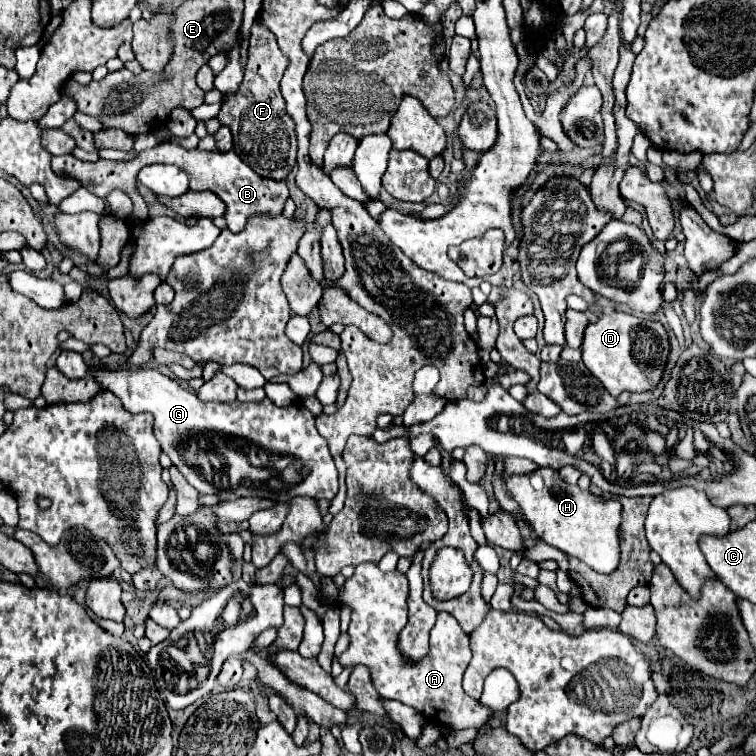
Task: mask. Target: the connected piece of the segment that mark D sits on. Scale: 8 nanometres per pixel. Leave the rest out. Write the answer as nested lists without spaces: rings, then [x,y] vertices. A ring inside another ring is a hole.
[[[613,312],[613,314],[603,314],[603,316],[599,316],[597,322],[587,324],[581,350],[583,350],[583,364],[587,366],[587,370],[605,386],[605,390],[611,396],[619,396],[623,390],[647,392],[653,386],[657,386],[657,382],[661,380],[661,374],[663,374],[663,366],[669,356],[669,342],[667,342],[667,332],[659,322],[655,322],[647,316]]]

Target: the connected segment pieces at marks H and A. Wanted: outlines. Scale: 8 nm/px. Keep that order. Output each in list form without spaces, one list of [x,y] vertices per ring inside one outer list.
[[[537,468],[531,474],[515,474],[509,476],[505,480],[505,490],[507,496],[513,498],[519,508],[521,514],[525,516],[527,524],[533,528],[533,532],[549,546],[559,548],[561,552],[569,554],[569,556],[577,556],[581,562],[585,562],[587,566],[591,566],[595,572],[599,574],[611,574],[617,564],[619,564],[619,538],[617,538],[617,530],[621,524],[621,504],[617,500],[605,500],[601,496],[593,496],[589,490],[581,490],[579,486],[571,486],[567,482],[563,482],[557,474],[555,468]]]
[[[371,562],[355,568],[355,574],[345,580],[345,584],[339,588],[339,594],[331,600],[335,606],[351,608],[351,642],[349,648],[339,656],[341,666],[349,670],[353,670],[357,664],[367,666],[371,682],[383,698],[399,700],[415,708],[437,726],[449,726],[453,730],[485,728],[487,720],[493,716],[493,710],[467,696],[461,688],[461,676],[471,660],[471,646],[469,636],[459,628],[459,622],[449,612],[437,614],[429,654],[417,662],[409,660],[407,656],[403,658],[397,642],[401,628],[407,624],[407,592],[409,582],[397,568],[383,572]]]

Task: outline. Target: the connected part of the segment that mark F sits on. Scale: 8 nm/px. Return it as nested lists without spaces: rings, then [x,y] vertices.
[[[256,18],[249,38],[249,58],[245,66],[245,78],[237,92],[223,94],[221,110],[217,118],[221,124],[229,126],[233,132],[235,154],[251,166],[259,176],[283,180],[295,168],[295,122],[287,116],[283,96],[279,92],[279,82],[283,70],[287,68],[287,58],[281,54],[275,35],[262,26]]]

